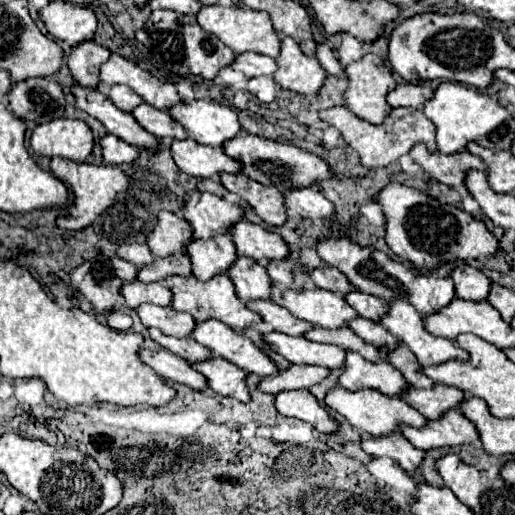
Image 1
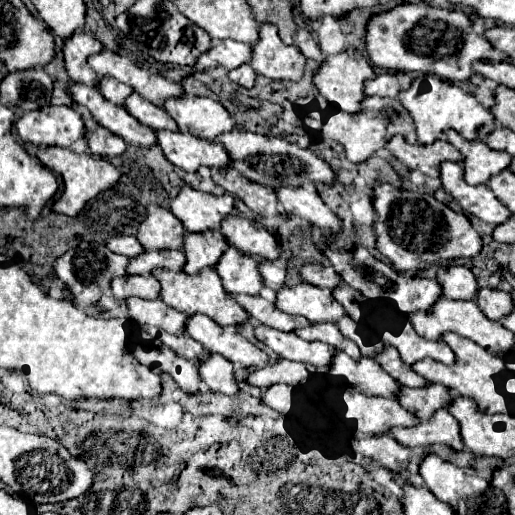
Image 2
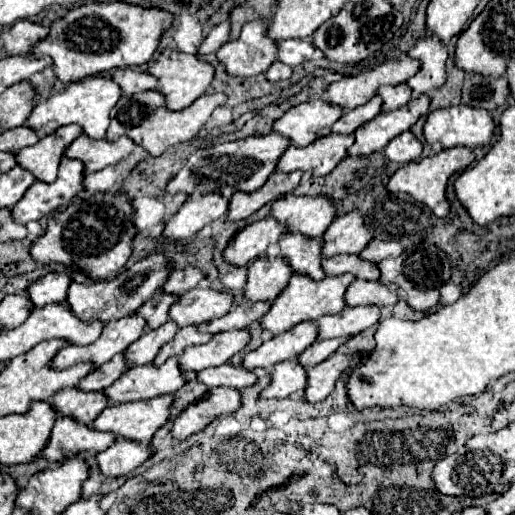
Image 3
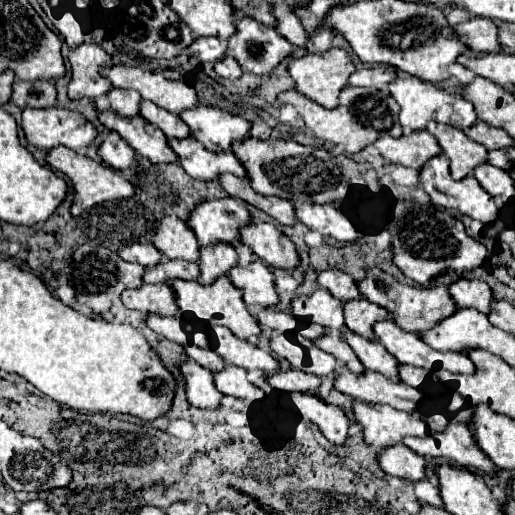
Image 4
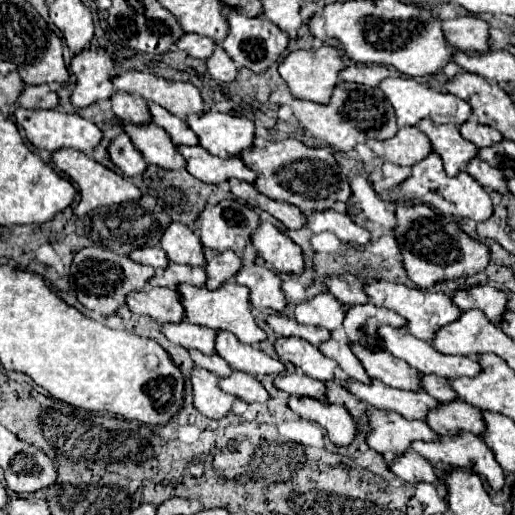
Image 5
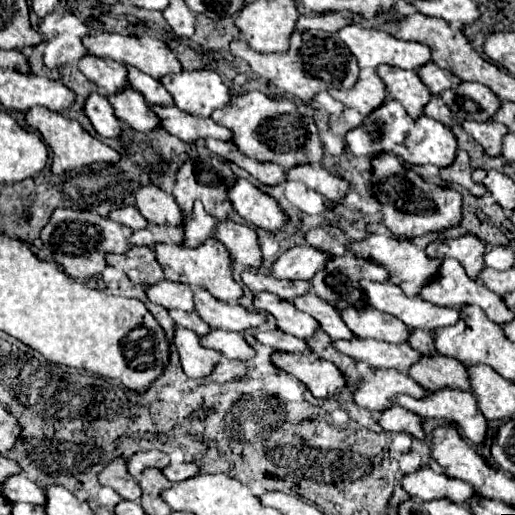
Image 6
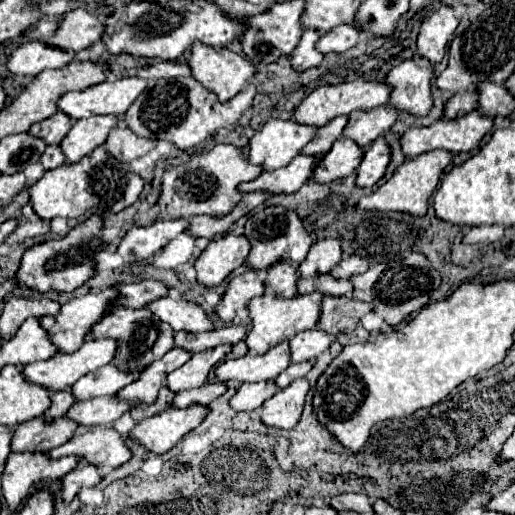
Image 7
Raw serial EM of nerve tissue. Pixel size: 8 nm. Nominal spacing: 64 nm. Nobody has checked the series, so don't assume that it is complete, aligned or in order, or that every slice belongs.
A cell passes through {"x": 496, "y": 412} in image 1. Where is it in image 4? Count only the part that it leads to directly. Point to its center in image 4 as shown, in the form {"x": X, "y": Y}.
{"x": 495, "y": 384}

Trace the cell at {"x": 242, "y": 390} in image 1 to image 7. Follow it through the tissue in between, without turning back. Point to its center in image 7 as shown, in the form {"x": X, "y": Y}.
{"x": 250, "y": 397}

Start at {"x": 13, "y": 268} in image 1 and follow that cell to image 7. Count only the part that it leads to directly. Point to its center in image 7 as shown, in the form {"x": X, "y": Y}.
{"x": 452, "y": 340}

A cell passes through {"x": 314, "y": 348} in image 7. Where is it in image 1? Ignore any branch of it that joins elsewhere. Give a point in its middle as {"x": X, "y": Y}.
{"x": 172, "y": 323}

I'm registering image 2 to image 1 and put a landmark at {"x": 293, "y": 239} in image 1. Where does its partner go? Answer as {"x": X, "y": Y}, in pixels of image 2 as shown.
{"x": 276, "y": 230}

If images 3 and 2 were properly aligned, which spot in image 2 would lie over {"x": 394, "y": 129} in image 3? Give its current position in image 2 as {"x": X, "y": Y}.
{"x": 120, "y": 129}

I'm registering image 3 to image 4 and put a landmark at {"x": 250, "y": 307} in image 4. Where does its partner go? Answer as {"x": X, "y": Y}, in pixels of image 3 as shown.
{"x": 264, "y": 307}

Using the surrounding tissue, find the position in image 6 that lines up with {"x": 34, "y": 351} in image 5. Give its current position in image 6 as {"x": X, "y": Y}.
{"x": 7, "y": 310}

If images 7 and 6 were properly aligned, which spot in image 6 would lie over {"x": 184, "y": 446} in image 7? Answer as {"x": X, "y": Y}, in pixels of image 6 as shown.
{"x": 306, "y": 396}

